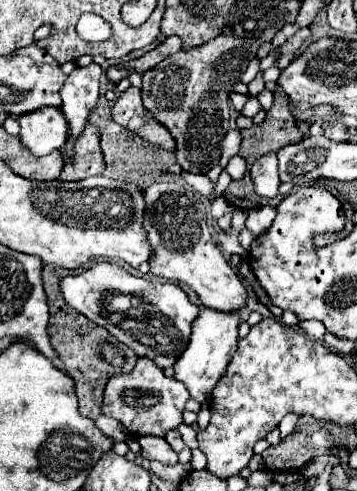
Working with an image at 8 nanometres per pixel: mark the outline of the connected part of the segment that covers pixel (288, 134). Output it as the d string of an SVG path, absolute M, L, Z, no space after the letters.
M275 93L273 107L267 111L267 119L261 125L243 129L243 143L239 155L253 165L255 159L279 151L285 145L303 141L303 133L293 125L293 115L289 113L287 95Z

